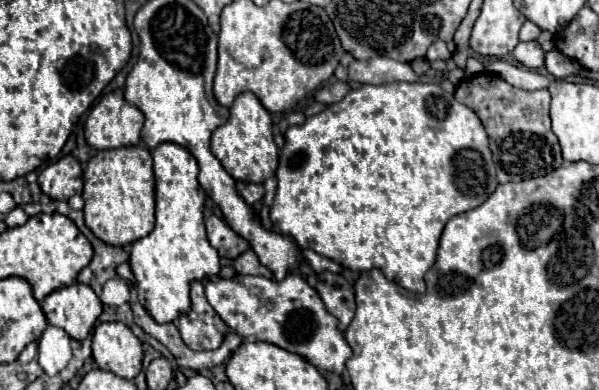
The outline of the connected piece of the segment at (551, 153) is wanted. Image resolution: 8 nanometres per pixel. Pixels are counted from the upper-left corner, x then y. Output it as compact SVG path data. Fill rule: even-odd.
M482 72L464 78L456 86L456 100L480 118L482 126L490 136L490 150L494 154L496 174L500 184L520 182L534 176L544 176L562 166L562 152L558 138L550 130L550 92L548 90L522 90L496 74Z

